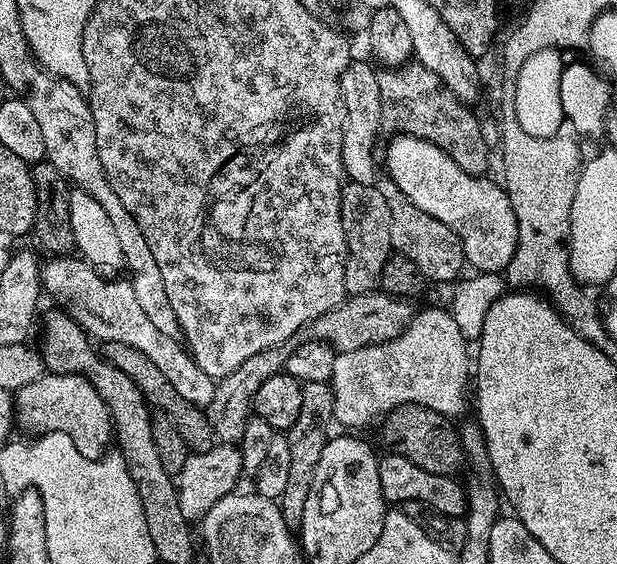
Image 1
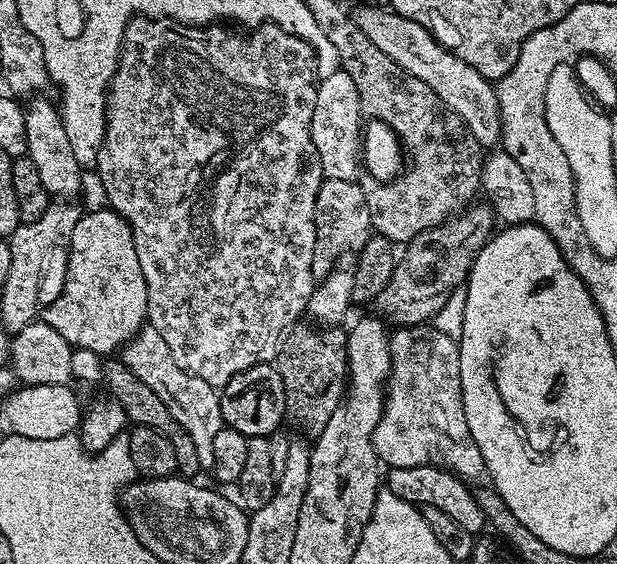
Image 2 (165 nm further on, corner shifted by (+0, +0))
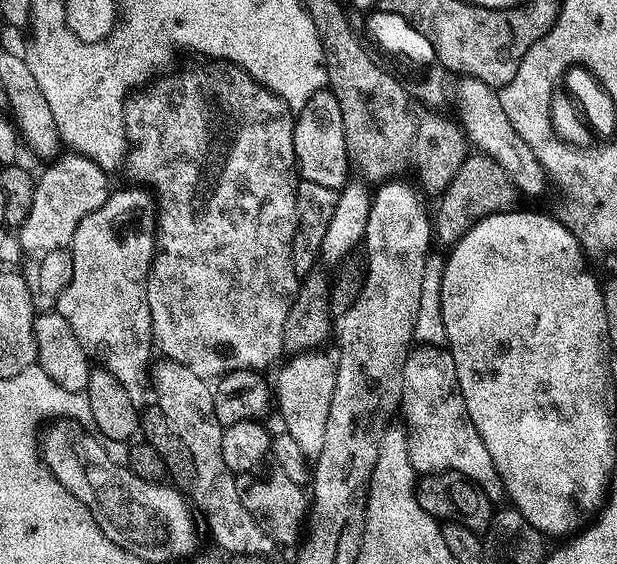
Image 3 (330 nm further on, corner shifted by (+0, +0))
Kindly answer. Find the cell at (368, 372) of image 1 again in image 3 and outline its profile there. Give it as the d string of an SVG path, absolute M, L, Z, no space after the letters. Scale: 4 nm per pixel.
M425 346L409 352L404 367L402 416L408 419L408 452L416 473L457 472L476 483L492 501L505 499L504 483L494 466L494 458L490 458L490 450L486 450L482 434L478 434L474 422L470 422L451 352L443 347Z

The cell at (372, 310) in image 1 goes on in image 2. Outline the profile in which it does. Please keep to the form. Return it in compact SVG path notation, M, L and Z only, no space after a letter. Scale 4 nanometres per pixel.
M478 202L446 222L415 235L405 254L403 251L399 257L386 289L374 301L375 309L399 327L419 327L433 321L454 289L467 281L473 260L492 235L494 224L496 217L490 206Z

